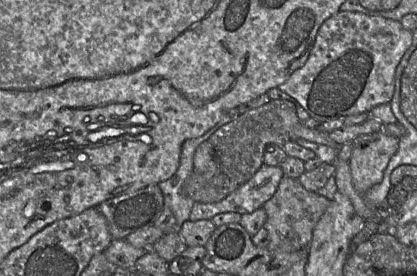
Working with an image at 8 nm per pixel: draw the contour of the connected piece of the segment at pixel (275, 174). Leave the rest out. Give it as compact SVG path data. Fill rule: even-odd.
M262 164L253 177L239 186L223 200L215 203L194 202L189 220L211 219L224 212L240 215L261 208L276 192L284 176L280 166Z

